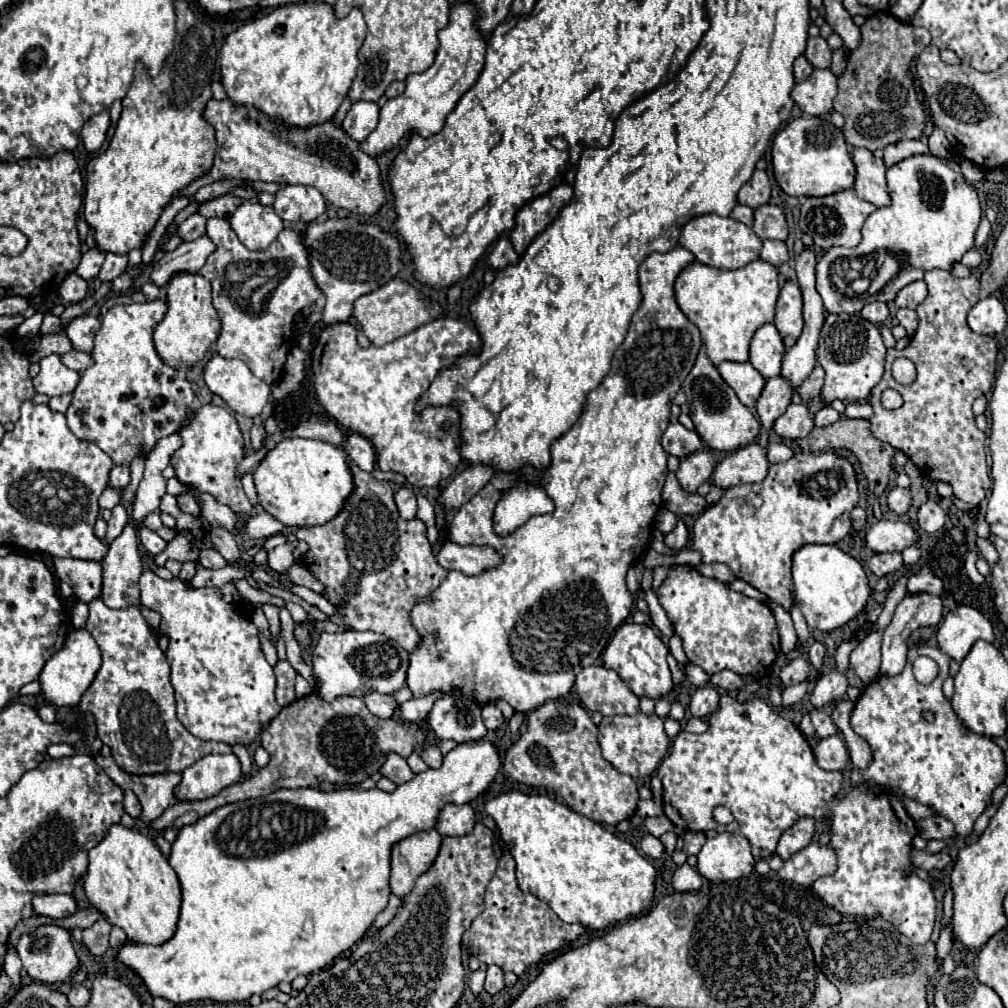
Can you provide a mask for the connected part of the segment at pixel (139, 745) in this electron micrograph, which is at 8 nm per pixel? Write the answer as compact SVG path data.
M97 597L89 603L87 631L97 641L103 663L75 711L93 715L97 735L111 747L117 765L127 773L153 775L163 771L185 771L201 757L209 755L211 743L193 737L175 715L169 663L139 607L131 605L113 611Z

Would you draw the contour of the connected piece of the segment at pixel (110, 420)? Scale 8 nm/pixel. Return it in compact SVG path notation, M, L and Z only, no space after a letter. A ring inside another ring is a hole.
M155 299L147 303L115 305L105 313L101 329L95 335L95 347L91 351L93 365L81 371L81 381L73 391L73 401L65 413L71 433L83 441L93 441L113 459L115 465L129 465L135 457L147 455L149 449L153 449L145 445L157 445L161 437L173 435L181 427L181 421L187 417L195 399L191 383L177 369L165 365L155 351L153 329L163 319L165 311L165 301Z

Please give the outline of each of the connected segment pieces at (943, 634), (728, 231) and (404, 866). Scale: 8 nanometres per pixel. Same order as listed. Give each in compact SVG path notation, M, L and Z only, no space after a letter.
M959 605L957 609L949 611L937 629L939 649L957 663L965 659L973 643L979 639L991 643L993 627L977 609L967 605Z
M715 213L697 215L697 217L689 219L681 229L679 245L685 247L687 251L691 251L697 261L701 261L709 267L717 267L717 269L739 269L739 267L751 263L753 259L757 259L759 251L761 251L761 241L753 233L751 227L741 225L739 221L735 221L731 217L719 217Z
M431 829L409 835L391 849L391 893L405 897L419 875L423 875L435 861L441 845L441 835Z

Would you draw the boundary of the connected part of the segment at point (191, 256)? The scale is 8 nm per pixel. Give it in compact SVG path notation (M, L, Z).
M207 235L181 243L173 253L165 253L161 257L161 261L157 261L153 265L151 281L157 287L165 287L167 281L175 273L181 273L181 271L197 273L201 269L201 265L205 265L205 261L207 261L209 253L213 253L213 249L217 249L217 245L213 245L213 241L209 241Z

